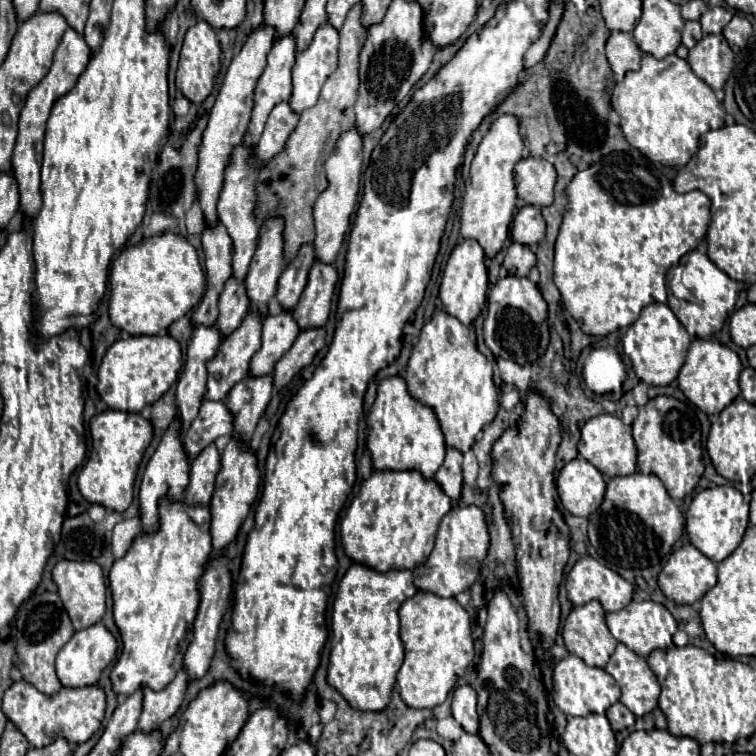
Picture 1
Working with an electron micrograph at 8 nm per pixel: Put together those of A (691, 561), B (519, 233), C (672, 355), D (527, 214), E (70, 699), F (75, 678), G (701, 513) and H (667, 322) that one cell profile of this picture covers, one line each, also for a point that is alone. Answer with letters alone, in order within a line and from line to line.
A
B D
C H
E
F
G

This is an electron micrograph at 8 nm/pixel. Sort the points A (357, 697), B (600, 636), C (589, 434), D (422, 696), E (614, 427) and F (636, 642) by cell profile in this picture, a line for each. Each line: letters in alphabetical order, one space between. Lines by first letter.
A
B
C E
D
F

